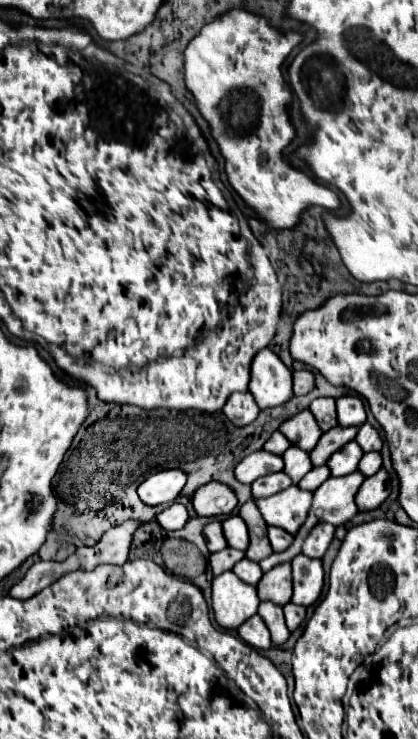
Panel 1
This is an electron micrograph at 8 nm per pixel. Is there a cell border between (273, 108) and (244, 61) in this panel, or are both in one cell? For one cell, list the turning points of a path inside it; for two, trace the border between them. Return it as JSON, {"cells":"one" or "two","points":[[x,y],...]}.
{"cells":"one","points":[[251,82]]}

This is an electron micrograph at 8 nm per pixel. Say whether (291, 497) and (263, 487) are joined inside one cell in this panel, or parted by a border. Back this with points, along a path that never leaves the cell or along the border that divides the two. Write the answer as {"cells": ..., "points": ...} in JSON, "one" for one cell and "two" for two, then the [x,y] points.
{"cells":"two","points":[[255,500],[268,498],[268,496],[273,496],[274,494],[280,493],[282,492],[282,490],[286,490],[286,488],[289,488],[293,485]]}

